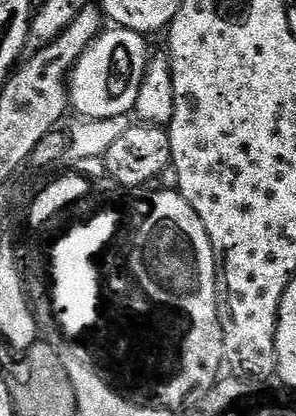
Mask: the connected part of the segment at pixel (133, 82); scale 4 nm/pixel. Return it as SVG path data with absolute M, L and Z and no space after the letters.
M106 28L98 39L80 56L68 79L70 106L83 119L125 118L136 104L140 80L152 57L146 47L147 39L141 34L121 28Z

